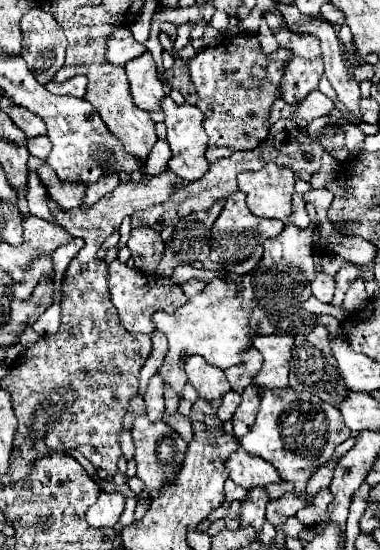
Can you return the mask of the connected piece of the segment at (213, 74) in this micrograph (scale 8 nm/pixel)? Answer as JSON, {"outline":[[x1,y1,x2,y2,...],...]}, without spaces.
{"outline":[[234,35,224,43,206,47,188,63,192,83,198,93,196,107,204,113,208,133,208,163,228,157,234,151,254,149,266,139,270,129,270,107,280,99,280,83,290,61,290,51,280,47,272,55,262,53,256,35]]}

